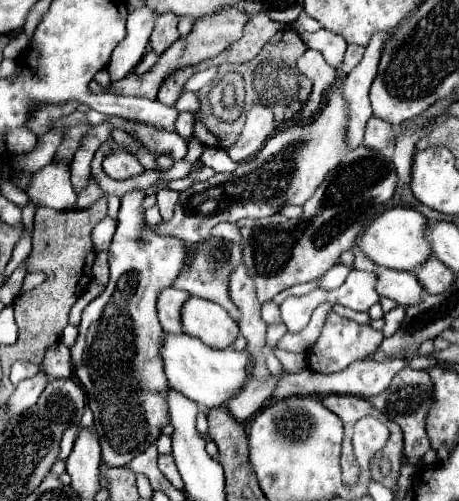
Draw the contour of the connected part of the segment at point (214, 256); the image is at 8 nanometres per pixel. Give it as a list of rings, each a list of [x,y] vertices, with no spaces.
[[[210,237],[206,241],[202,241],[196,251],[192,253],[190,259],[186,259],[182,271],[178,273],[176,281],[172,283],[174,289],[182,289],[182,291],[188,291],[190,295],[196,295],[196,297],[204,297],[208,301],[214,301],[218,305],[222,305],[228,315],[238,323],[240,321],[240,311],[238,307],[230,301],[230,295],[228,295],[228,281],[230,281],[230,273],[240,265],[242,257],[232,257],[232,243],[224,241],[224,239],[218,239],[218,237]]]

